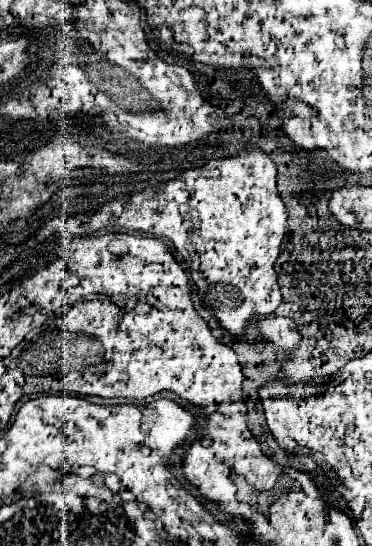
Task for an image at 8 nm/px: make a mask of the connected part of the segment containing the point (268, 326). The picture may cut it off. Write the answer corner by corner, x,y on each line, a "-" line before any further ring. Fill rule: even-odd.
267,317
261,319
257,327
263,333
263,339
279,353
287,353
301,341
301,335
295,329
297,325
289,317

